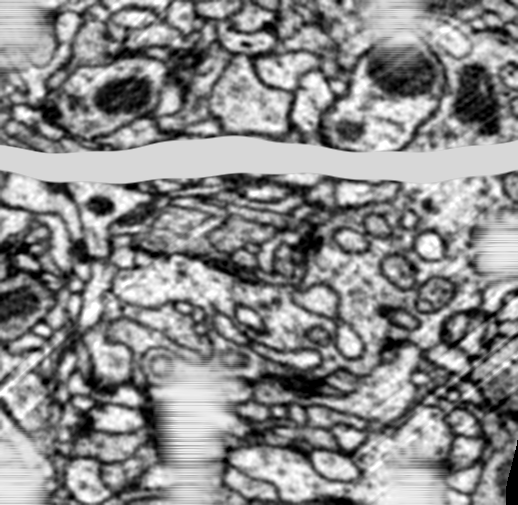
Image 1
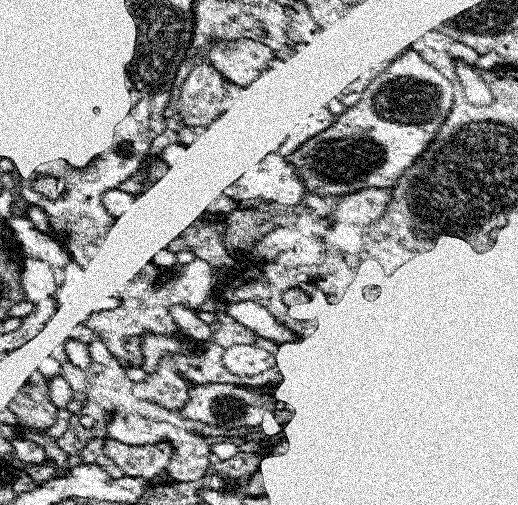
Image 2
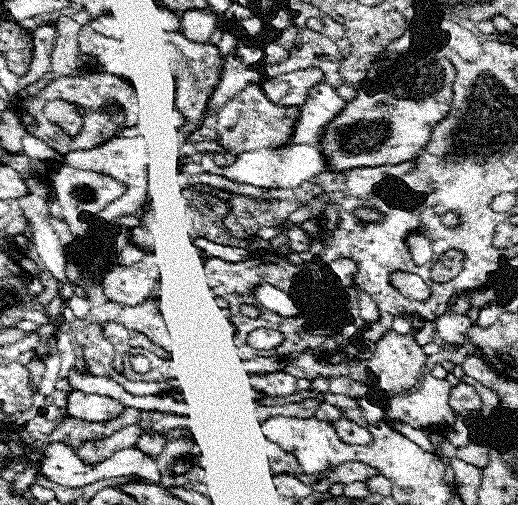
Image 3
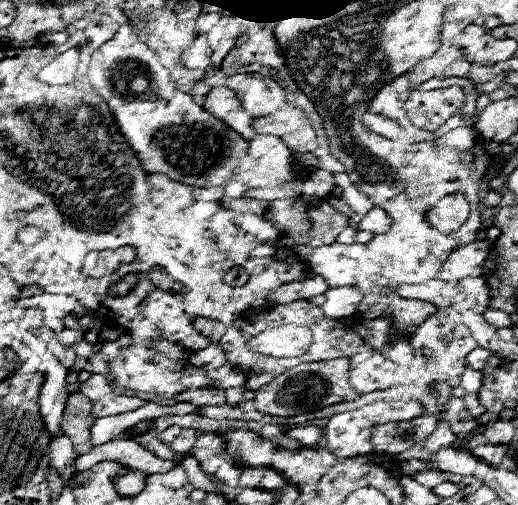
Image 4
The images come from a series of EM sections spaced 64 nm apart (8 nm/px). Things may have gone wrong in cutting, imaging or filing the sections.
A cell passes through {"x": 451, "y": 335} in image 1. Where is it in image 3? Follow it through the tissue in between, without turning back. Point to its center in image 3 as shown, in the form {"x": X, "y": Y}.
{"x": 461, "y": 304}

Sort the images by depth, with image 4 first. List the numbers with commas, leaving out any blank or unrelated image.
4, 2, 3, 1

